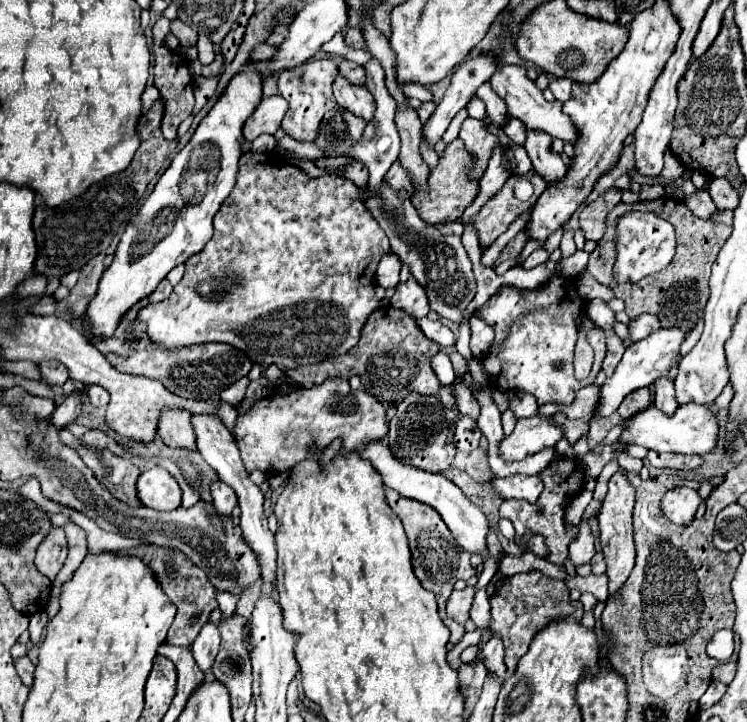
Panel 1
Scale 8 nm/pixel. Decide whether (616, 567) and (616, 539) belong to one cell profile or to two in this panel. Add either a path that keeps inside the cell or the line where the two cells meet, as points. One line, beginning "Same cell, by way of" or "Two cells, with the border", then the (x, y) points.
Same cell, by way of (622, 558)

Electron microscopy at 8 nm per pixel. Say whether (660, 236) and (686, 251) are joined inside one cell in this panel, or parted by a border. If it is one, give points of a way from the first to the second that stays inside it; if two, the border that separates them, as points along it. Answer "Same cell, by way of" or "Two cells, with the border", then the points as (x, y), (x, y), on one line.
Two cells, with the border (616, 260), (612, 277), (620, 283), (635, 283), (647, 276), (660, 272), (675, 257), (676, 232), (674, 226), (660, 214), (639, 211)

